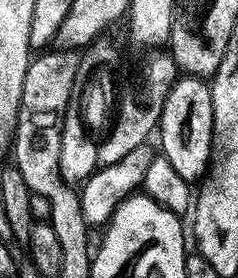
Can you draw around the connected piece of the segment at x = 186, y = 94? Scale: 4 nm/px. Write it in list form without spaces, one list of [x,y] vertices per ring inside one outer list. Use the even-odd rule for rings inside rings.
[[[181,76],[164,101],[158,137],[160,133],[159,152],[170,159],[174,171],[182,175],[190,183],[196,183],[209,172],[212,160],[212,124],[214,123],[214,107],[209,82],[203,77]]]

